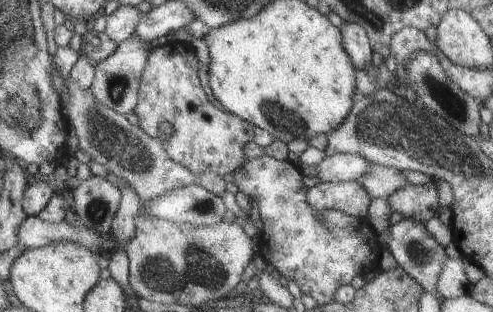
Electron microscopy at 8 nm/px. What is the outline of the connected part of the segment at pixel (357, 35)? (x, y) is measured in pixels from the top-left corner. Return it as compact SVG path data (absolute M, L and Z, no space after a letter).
M345 20L339 31L343 31L343 47L349 52L354 66L367 69L373 50L365 28L359 23Z

